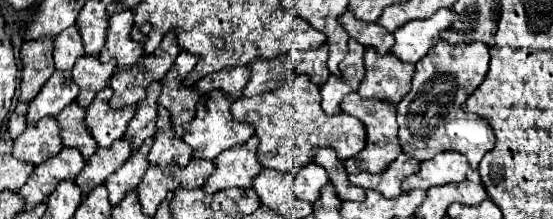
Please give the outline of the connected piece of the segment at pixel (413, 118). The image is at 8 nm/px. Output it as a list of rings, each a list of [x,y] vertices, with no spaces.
[[[440,40],[426,58],[422,58],[416,64],[416,74],[412,80],[410,92],[402,98],[398,108],[398,138],[402,144],[402,150],[424,162],[434,158],[438,152],[456,150],[464,154],[472,168],[478,168],[482,156],[492,150],[496,138],[494,128],[484,122],[484,118],[466,114],[462,110],[462,104],[466,98],[480,86],[488,72],[490,54],[488,44],[484,42],[460,42],[450,44]]]

